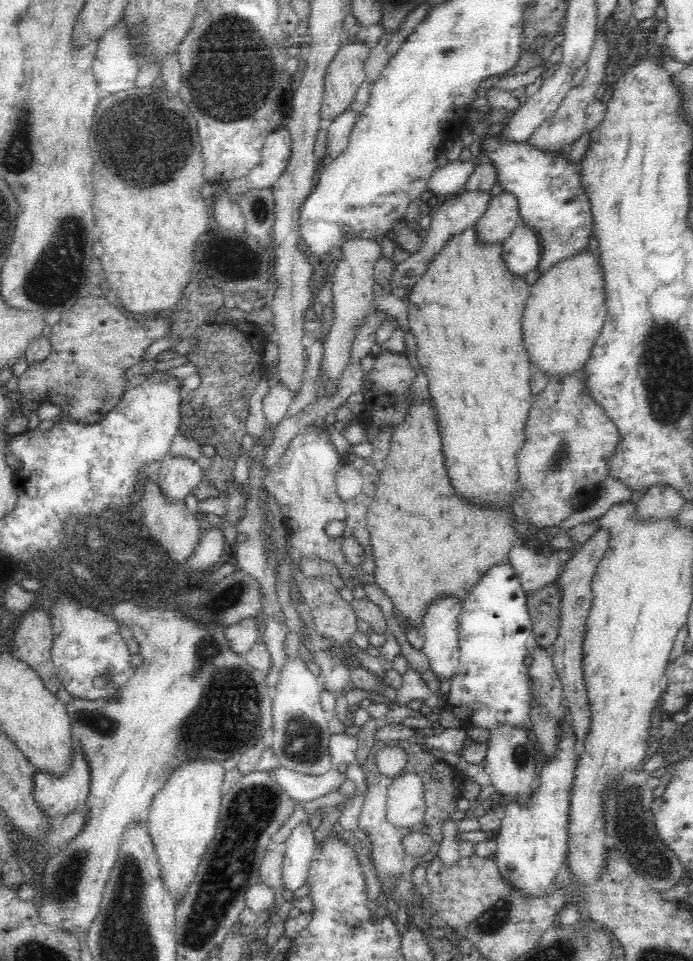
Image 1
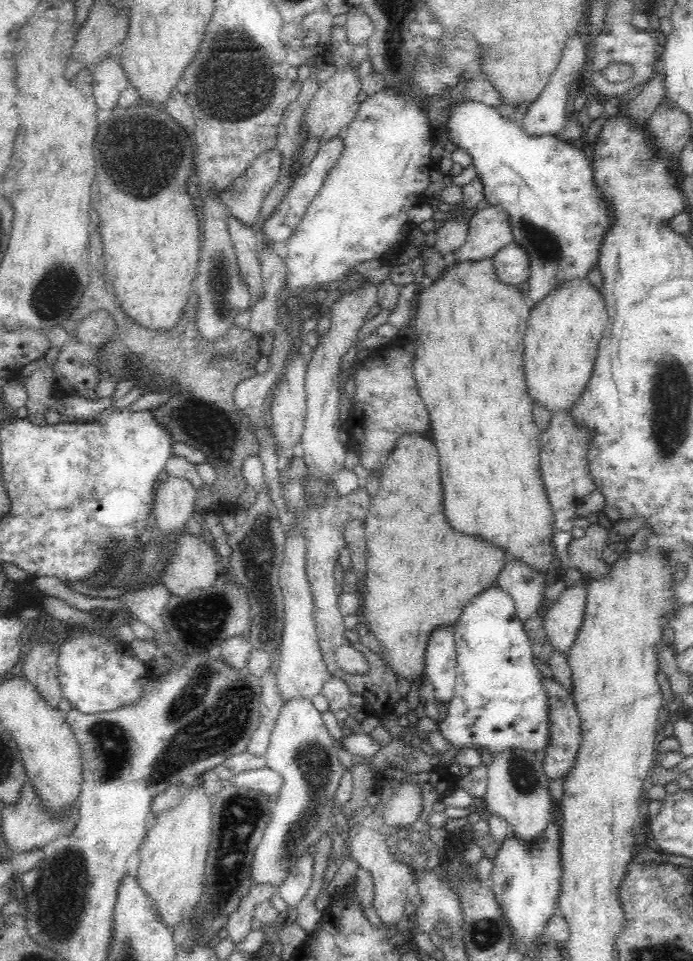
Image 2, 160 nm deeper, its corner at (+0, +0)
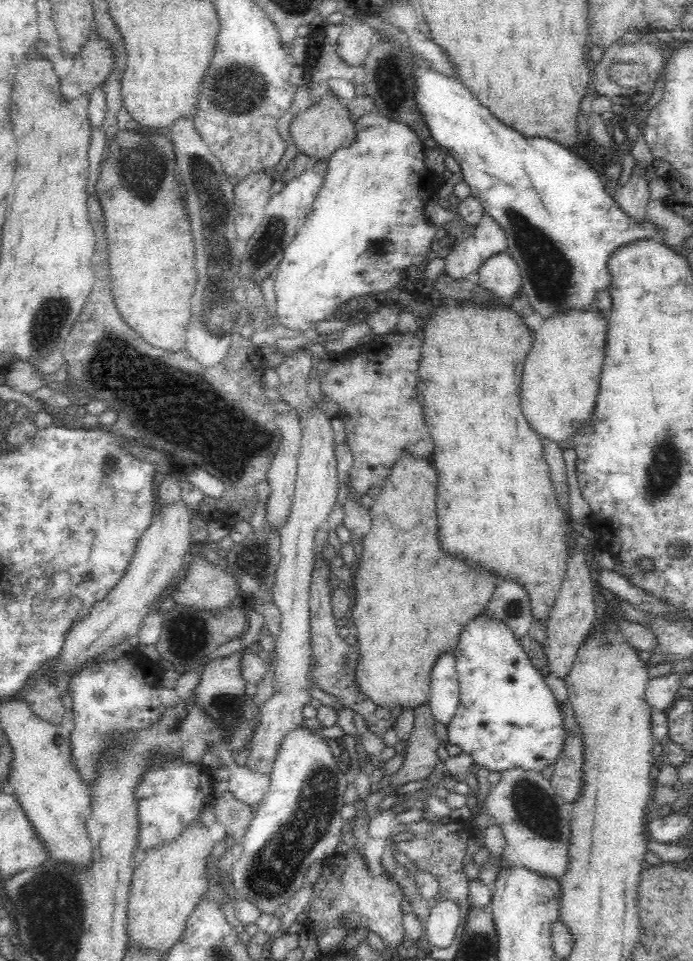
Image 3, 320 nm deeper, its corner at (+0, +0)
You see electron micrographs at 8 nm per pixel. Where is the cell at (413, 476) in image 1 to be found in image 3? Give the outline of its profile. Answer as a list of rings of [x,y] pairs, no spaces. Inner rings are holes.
[[[402,458],[389,470],[387,480],[380,488],[381,491],[376,498],[374,497],[372,506],[368,508],[371,515],[370,524],[371,526],[374,524],[374,526],[372,526],[370,534],[364,539],[358,568],[349,582],[354,587],[356,594],[355,604],[351,608],[350,614],[355,625],[352,633],[356,638],[356,646],[360,652],[355,669],[355,684],[359,687],[361,694],[376,706],[400,709],[400,711],[403,711],[403,709],[416,710],[418,706],[424,706],[424,704],[430,702],[431,674],[438,660],[444,658],[444,654],[455,654],[456,647],[459,646],[460,633],[471,620],[482,615],[499,580],[494,573],[490,574],[486,570],[466,566],[466,564],[462,564],[462,562],[458,562],[458,560],[454,560],[454,558],[450,558],[448,554],[442,552],[442,548],[438,544],[438,536],[436,536],[436,532],[438,532],[438,516],[436,516],[436,506],[434,506],[434,502],[436,502],[436,469],[431,462],[420,458],[418,460],[417,458]]]

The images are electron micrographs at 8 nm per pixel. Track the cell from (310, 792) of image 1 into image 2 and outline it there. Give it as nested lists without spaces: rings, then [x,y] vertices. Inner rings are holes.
[[[266,766],[236,772],[230,776],[228,784],[234,785],[235,788],[264,792],[267,796],[276,796],[282,786],[282,777]]]

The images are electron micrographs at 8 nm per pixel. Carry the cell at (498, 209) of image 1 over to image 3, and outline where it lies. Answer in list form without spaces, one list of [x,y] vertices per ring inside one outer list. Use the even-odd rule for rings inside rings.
[[[484,215],[480,224],[473,227],[463,240],[455,241],[455,246],[445,258],[444,273],[454,280],[474,278],[477,270],[488,258],[507,251],[506,233],[488,215]]]

